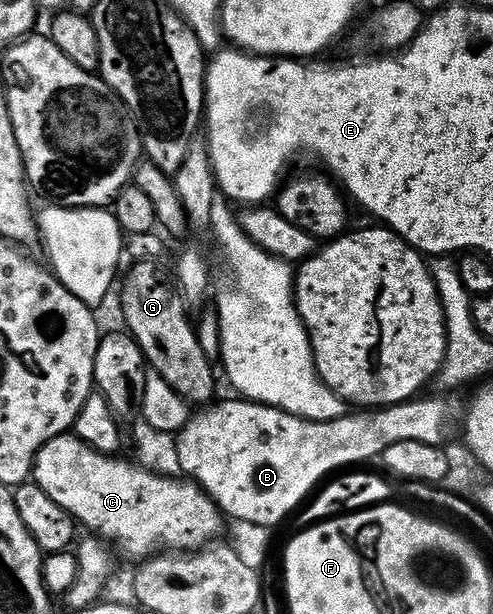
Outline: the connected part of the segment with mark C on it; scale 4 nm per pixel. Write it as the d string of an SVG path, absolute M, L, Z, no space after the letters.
M65 431L40 445L32 464L31 480L42 487L42 491L46 491L46 495L50 495L50 499L54 499L54 503L65 509L83 528L85 525L88 531L105 542L117 541L135 559L147 558L155 550L152 549L155 545L162 544L174 545L178 551L192 551L203 546L211 538L208 537L211 533L219 531L221 510L199 484L188 479L175 481L175 476L161 475L143 464L135 464L123 461L120 455L100 453L79 437Z

